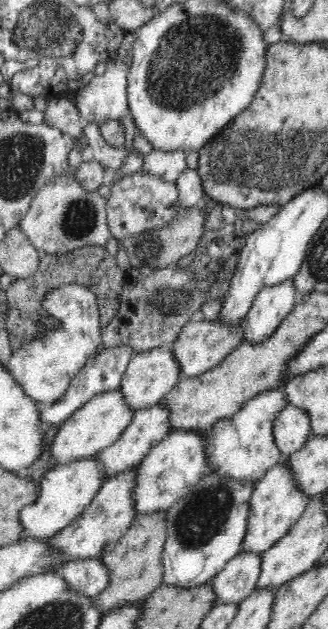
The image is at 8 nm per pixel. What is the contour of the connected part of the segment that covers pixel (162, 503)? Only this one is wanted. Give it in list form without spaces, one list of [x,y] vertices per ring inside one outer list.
[[[172,431],[168,433],[156,446],[150,448],[150,452],[144,456],[137,465],[135,477],[136,484],[132,487],[132,507],[136,515],[148,514],[148,512],[167,511],[180,497],[184,497],[201,482],[203,476],[212,474],[207,460],[203,454],[204,431]]]

